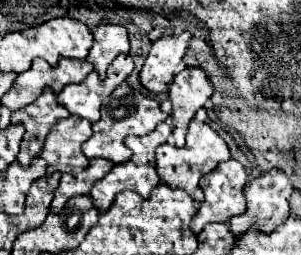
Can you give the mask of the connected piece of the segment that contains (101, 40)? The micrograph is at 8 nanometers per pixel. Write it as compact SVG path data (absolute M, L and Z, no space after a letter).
M101 24L93 28L95 42L87 54L87 60L95 66L99 76L105 76L107 66L121 54L129 52L129 36L125 26L113 26L113 24Z

